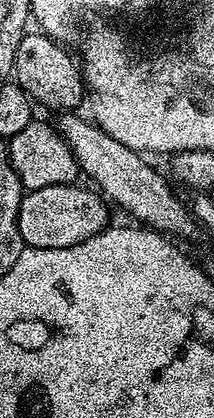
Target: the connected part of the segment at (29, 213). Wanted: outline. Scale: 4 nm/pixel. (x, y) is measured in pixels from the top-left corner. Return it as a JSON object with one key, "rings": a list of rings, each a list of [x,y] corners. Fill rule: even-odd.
{"rings":[[[63,183],[21,194],[18,233],[25,247],[66,249],[94,237],[109,226],[109,204],[95,190],[80,186]]]}

